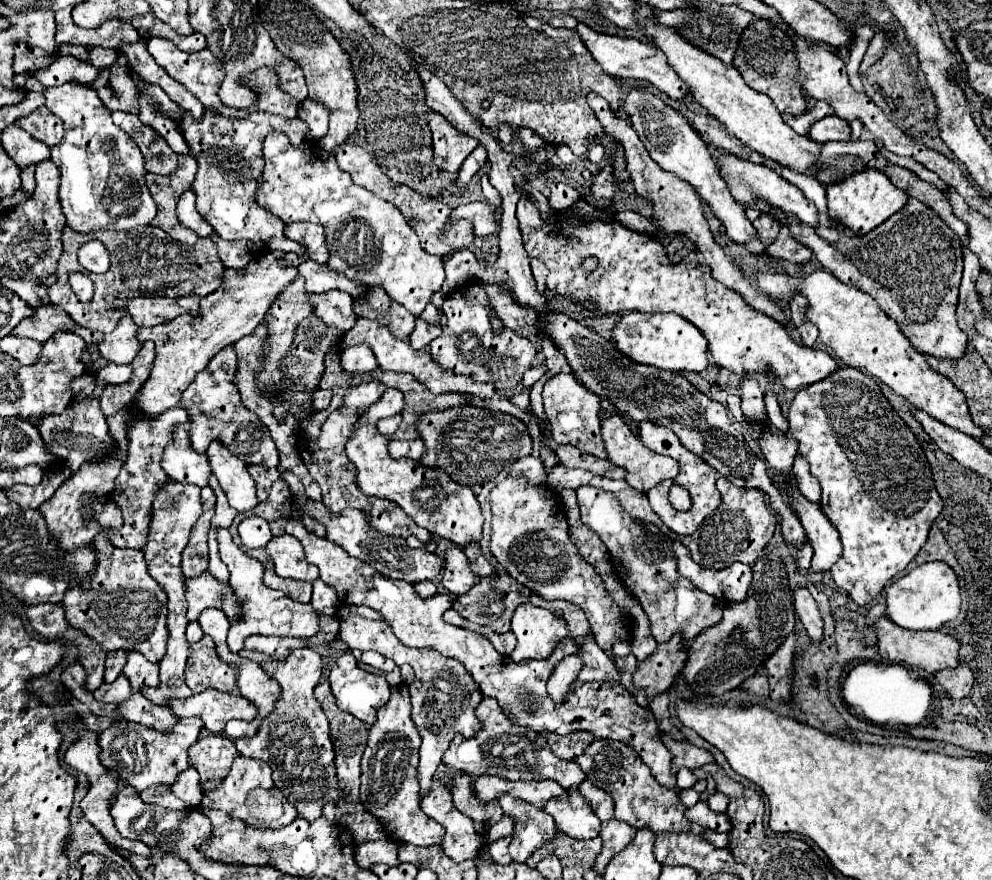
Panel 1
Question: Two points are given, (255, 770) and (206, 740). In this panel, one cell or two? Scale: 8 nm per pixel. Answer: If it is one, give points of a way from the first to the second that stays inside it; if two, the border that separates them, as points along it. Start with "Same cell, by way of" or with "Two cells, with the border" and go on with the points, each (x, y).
Two cells, with the border (204, 792), (215, 789), (227, 777), (235, 757), (240, 754)

